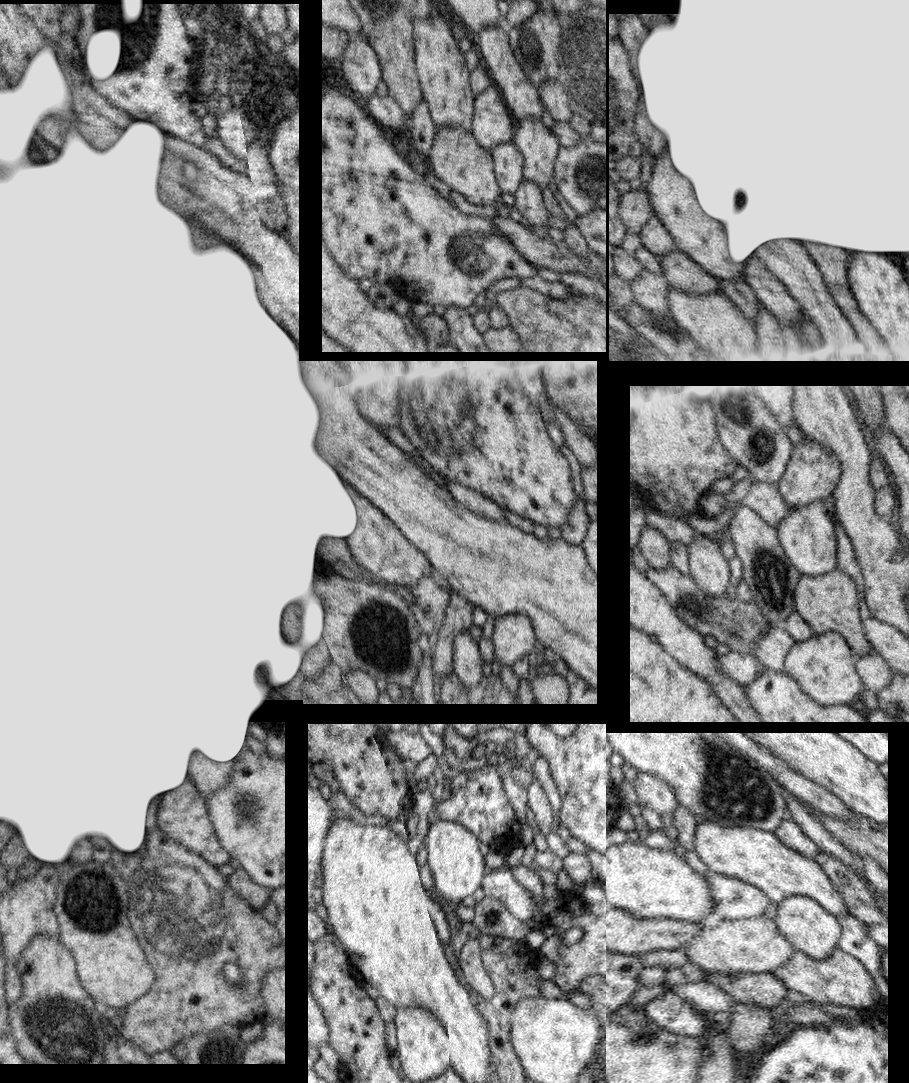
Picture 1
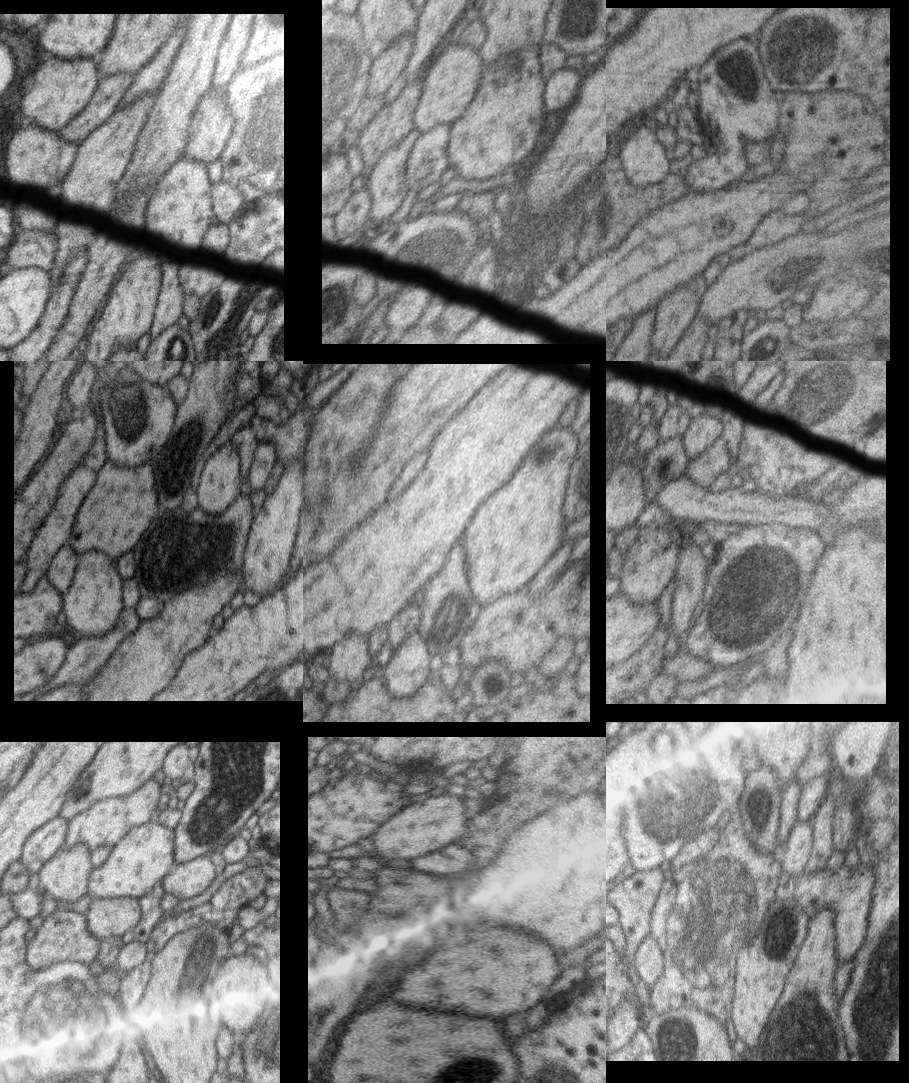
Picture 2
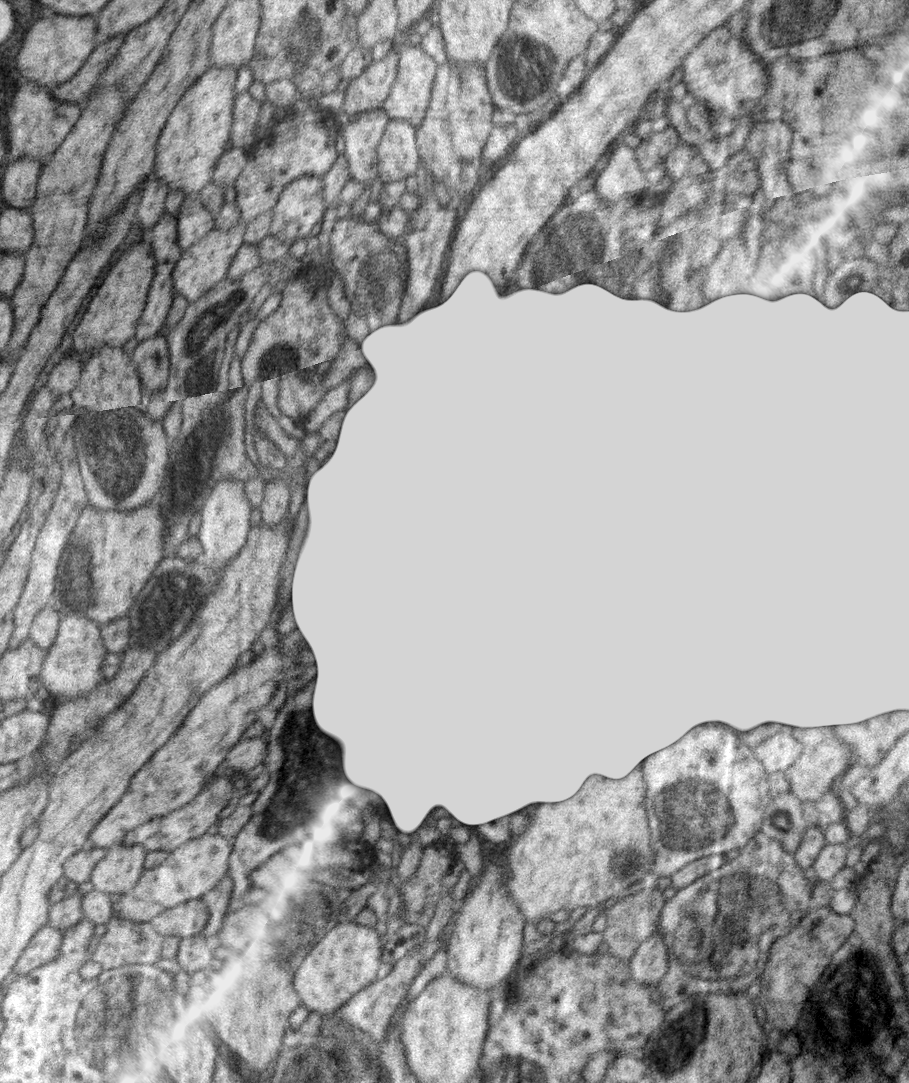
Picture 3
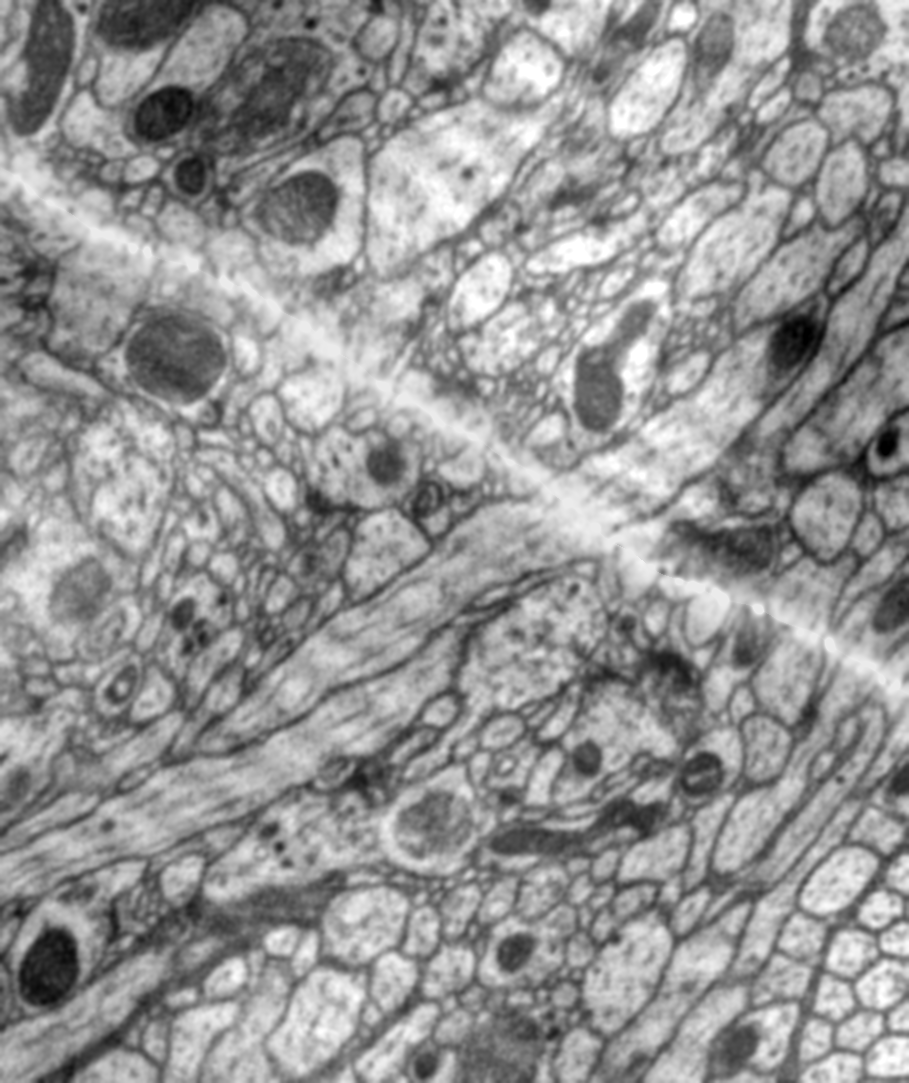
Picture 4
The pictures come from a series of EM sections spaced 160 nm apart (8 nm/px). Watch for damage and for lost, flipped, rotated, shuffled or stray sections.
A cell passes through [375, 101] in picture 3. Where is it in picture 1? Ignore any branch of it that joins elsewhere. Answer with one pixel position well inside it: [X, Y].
[534, 141]

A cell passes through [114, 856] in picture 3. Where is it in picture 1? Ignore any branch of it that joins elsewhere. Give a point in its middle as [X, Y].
[811, 929]

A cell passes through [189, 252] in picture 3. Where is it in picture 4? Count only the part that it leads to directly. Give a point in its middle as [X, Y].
[656, 856]

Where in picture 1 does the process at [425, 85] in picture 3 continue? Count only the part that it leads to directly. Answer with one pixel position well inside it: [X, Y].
[490, 124]

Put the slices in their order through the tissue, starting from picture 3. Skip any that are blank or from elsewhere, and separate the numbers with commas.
3, 2, 4, 1

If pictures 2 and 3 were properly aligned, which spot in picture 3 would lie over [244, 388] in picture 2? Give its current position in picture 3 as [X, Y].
[244, 444]

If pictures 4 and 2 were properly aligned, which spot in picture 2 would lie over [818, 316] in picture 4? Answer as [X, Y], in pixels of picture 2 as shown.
[80, 795]

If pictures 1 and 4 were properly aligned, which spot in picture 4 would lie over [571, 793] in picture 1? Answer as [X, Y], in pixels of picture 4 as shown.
[574, 361]

